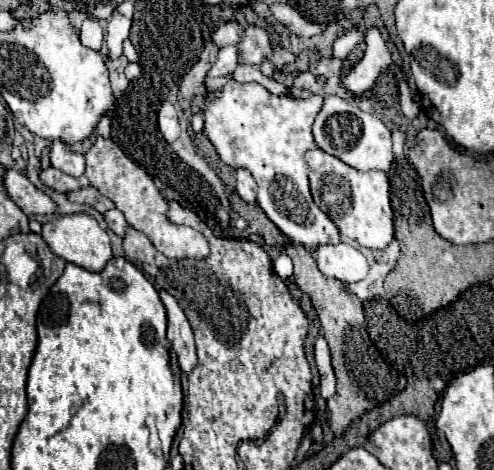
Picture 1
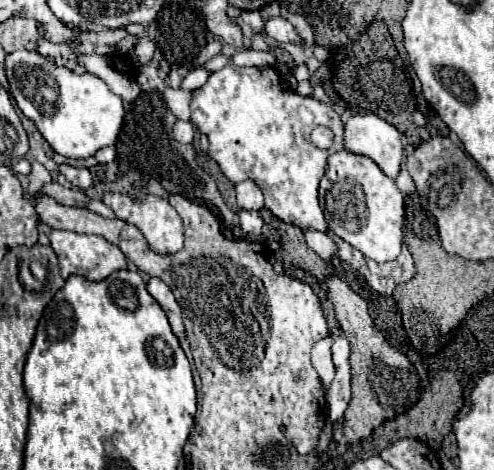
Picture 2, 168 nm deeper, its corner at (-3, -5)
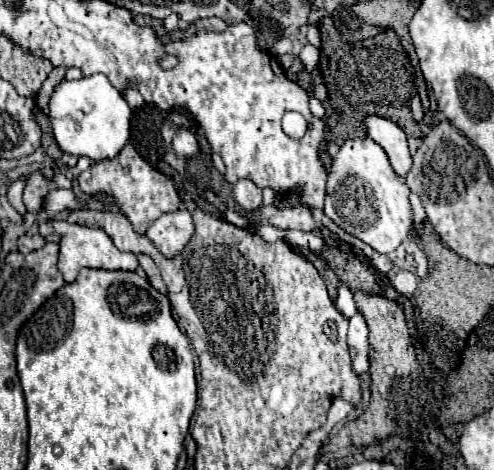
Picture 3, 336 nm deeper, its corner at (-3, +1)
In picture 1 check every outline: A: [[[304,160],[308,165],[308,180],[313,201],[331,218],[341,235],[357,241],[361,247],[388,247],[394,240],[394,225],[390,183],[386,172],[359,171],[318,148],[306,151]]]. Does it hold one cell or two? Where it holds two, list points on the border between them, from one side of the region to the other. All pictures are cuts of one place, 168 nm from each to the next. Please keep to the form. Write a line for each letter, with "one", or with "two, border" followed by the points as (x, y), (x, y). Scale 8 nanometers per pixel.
A: one

